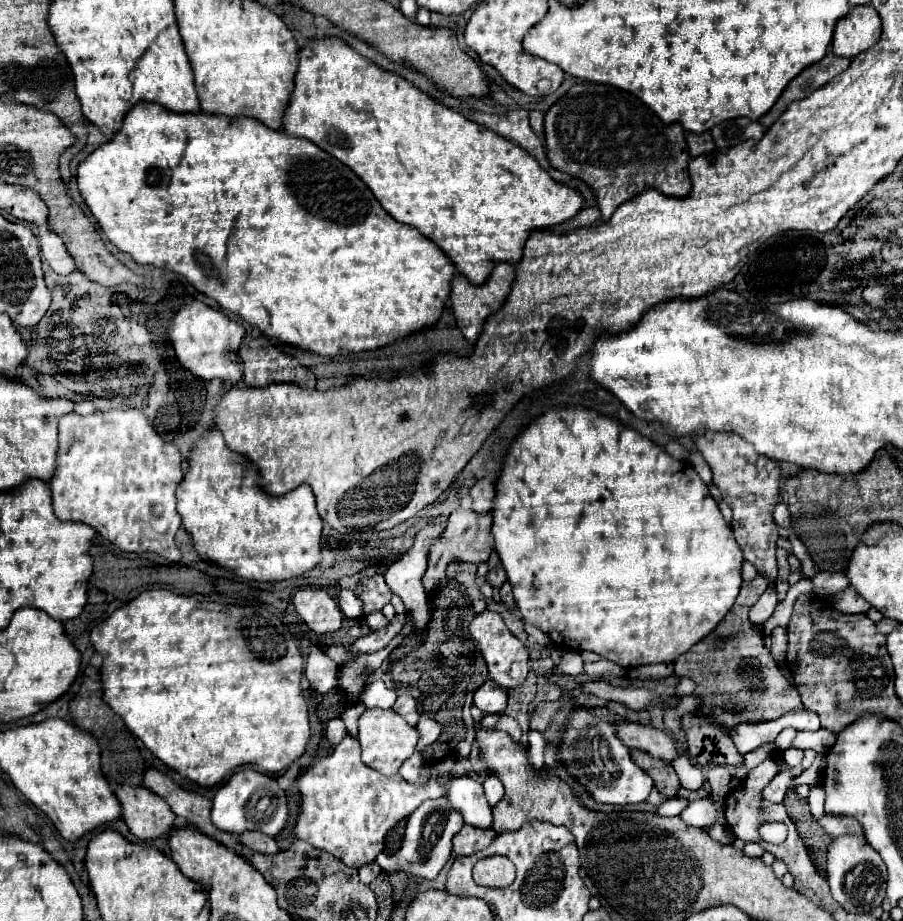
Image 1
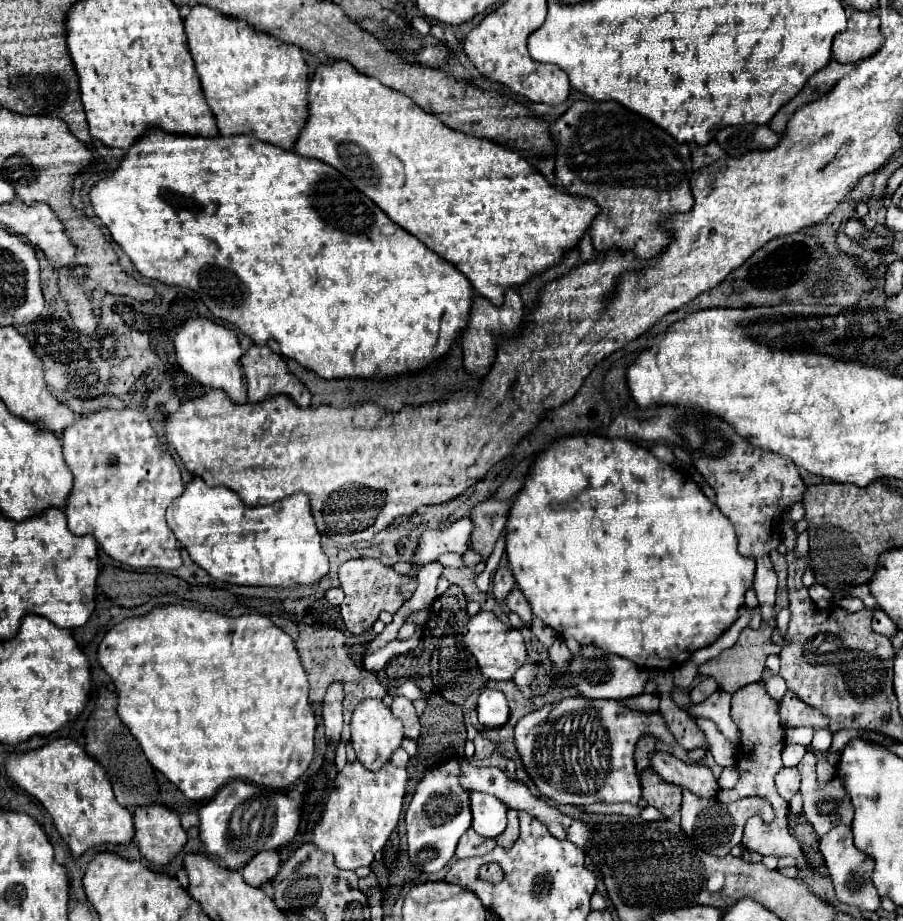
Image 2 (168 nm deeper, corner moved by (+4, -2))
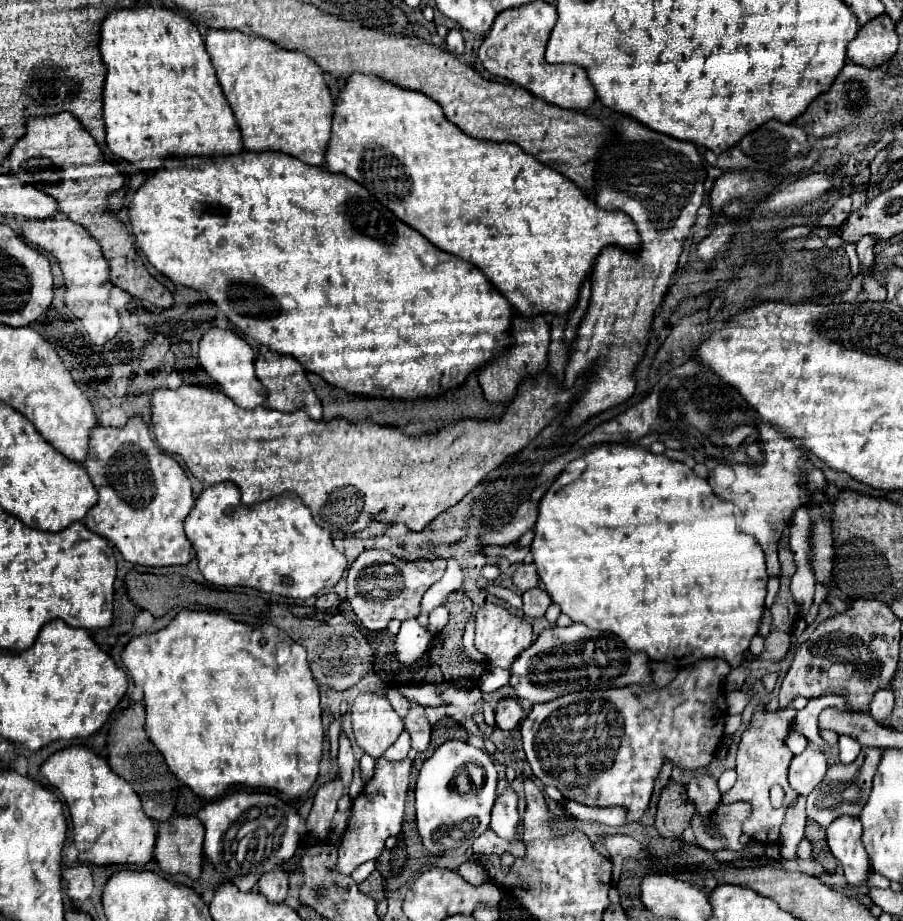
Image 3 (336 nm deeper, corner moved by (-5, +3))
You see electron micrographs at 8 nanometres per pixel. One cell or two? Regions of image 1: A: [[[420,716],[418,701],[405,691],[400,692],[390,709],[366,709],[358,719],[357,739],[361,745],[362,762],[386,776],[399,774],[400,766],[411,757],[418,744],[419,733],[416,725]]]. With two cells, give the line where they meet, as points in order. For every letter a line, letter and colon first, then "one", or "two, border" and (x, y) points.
A: two, border (390, 708), (403, 718), (415, 727)

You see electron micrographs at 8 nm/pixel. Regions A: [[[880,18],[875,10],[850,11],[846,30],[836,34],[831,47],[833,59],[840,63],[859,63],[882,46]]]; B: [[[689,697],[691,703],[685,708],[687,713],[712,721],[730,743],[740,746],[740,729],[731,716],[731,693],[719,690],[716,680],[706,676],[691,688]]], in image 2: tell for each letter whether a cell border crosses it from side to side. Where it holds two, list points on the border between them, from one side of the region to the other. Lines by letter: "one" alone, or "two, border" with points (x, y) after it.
A: one
B: two, border (718, 690), (712, 692), (700, 702), (691, 703)

